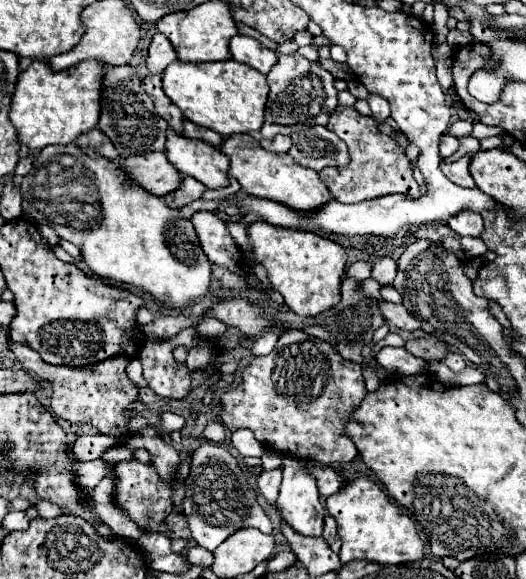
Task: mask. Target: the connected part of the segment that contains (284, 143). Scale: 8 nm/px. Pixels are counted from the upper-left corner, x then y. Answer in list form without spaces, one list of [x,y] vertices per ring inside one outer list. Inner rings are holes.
[[[276,135],[274,139],[262,139],[260,145],[266,149],[266,151],[272,151],[272,153],[286,153],[292,145],[290,137],[288,135]]]

